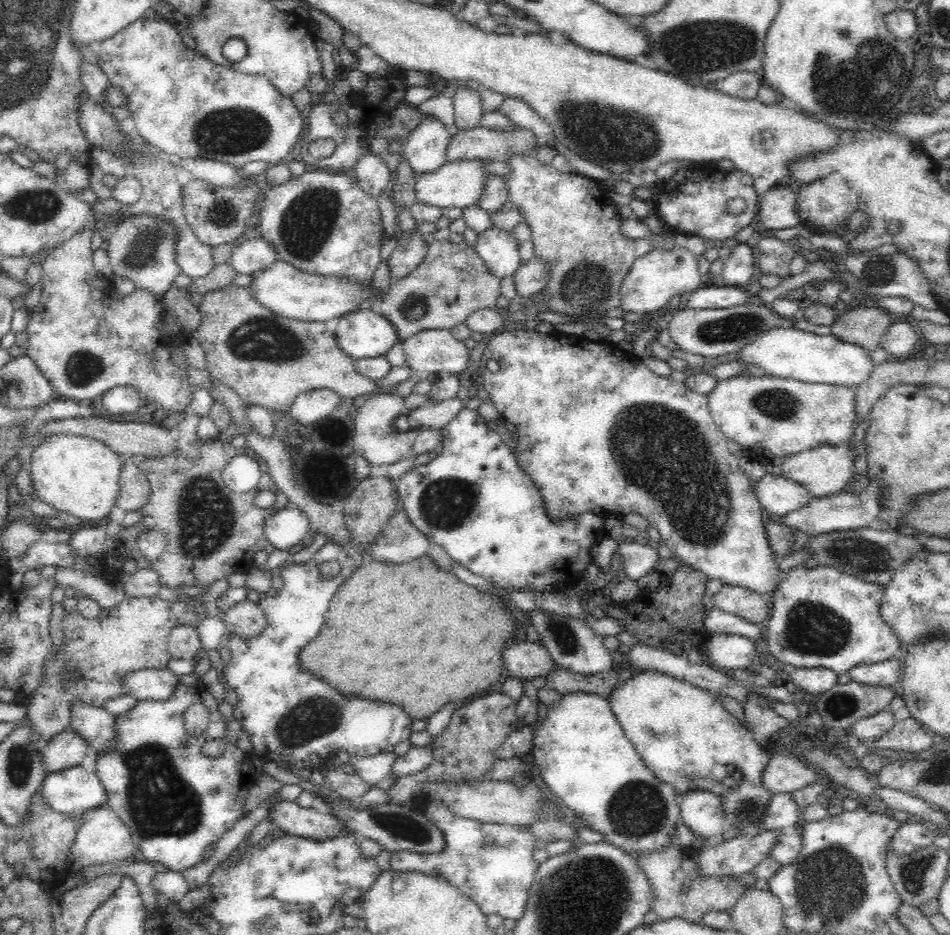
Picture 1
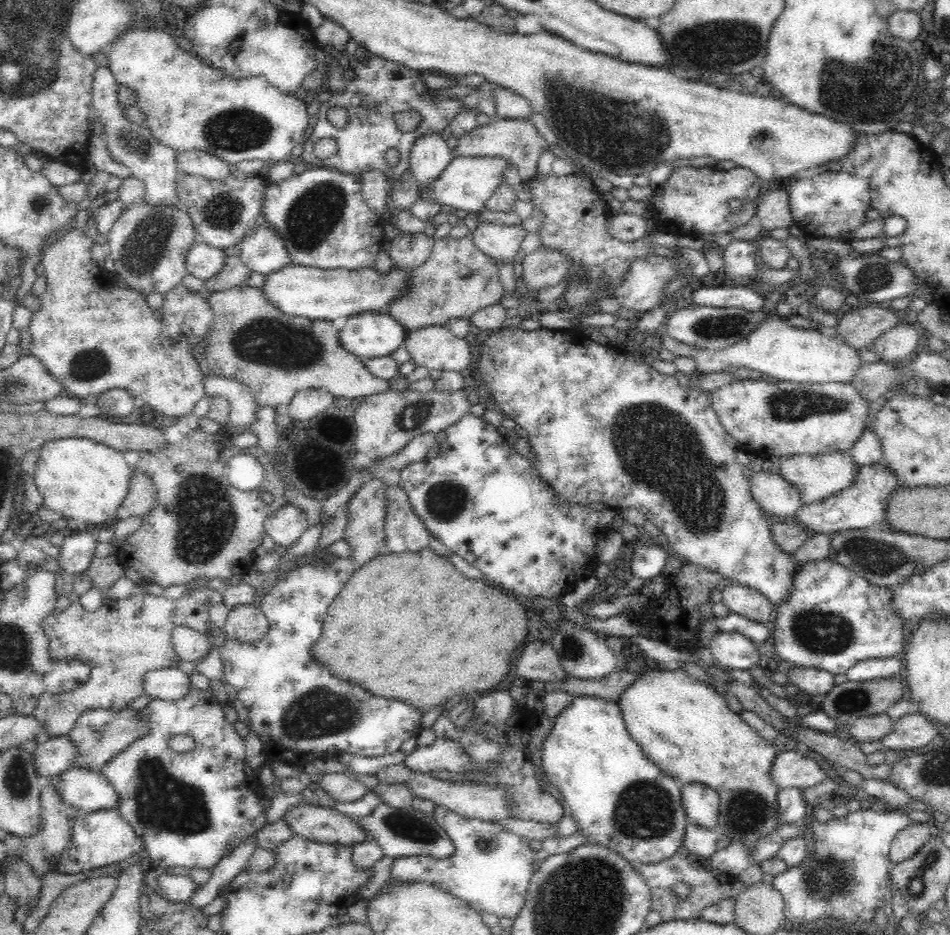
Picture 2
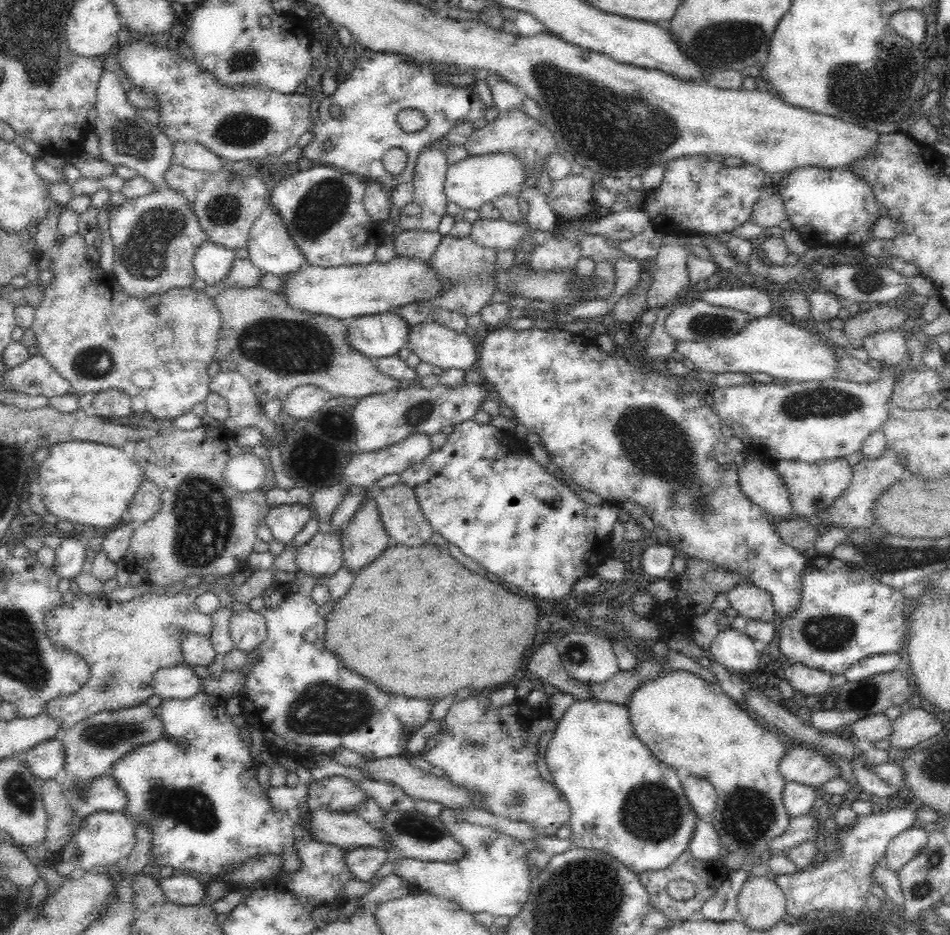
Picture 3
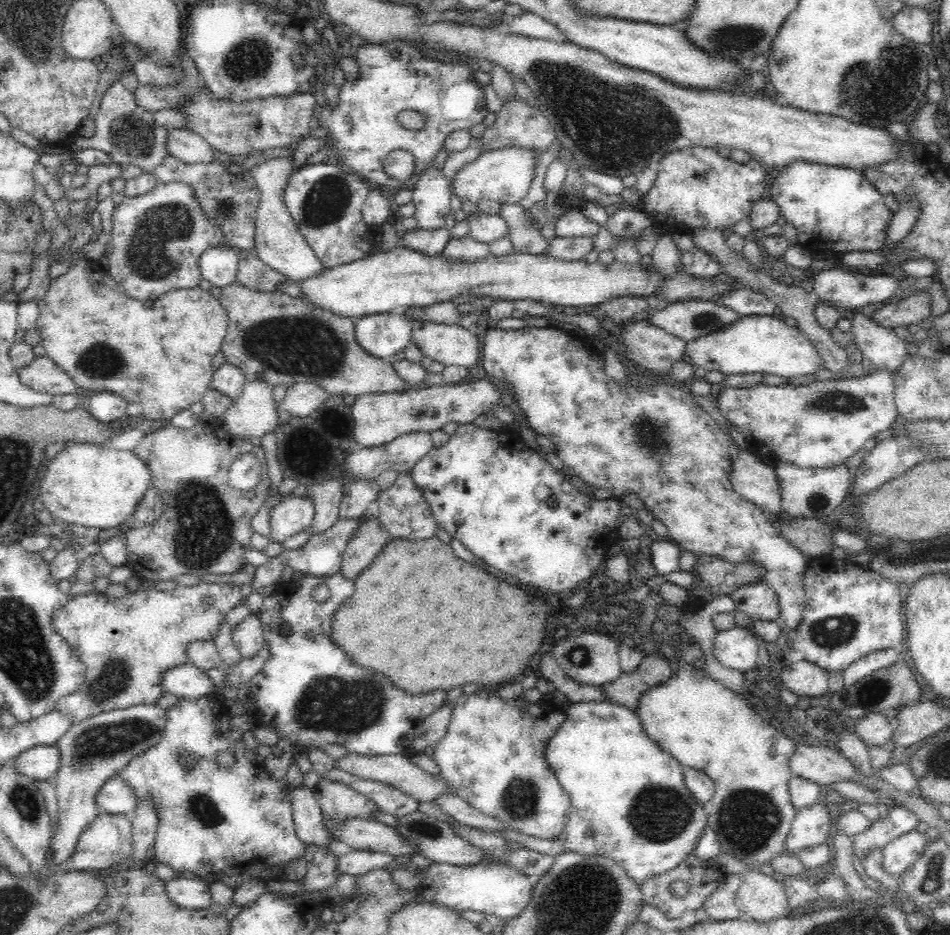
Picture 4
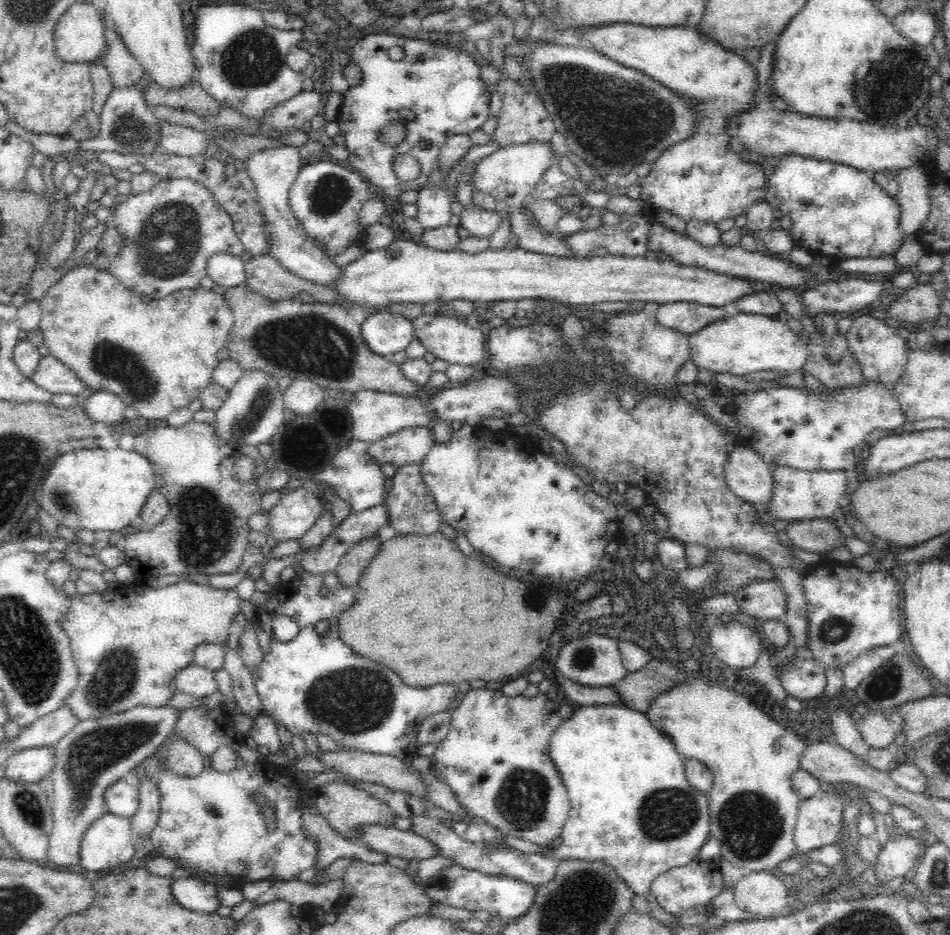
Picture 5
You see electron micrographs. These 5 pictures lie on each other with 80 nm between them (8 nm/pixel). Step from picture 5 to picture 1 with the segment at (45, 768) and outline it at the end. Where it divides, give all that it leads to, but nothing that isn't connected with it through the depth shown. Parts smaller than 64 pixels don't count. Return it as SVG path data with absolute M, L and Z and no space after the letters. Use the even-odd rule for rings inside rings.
M68 726L52 740L40 745L42 762L51 772L83 765L87 742Z

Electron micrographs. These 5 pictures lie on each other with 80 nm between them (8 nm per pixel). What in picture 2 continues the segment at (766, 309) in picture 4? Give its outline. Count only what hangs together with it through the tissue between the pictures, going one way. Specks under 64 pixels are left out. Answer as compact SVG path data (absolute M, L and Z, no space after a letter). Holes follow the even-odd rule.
M723 283L717 286L702 286L692 291L690 304L711 307L738 307L754 312L762 310L765 297L754 286Z

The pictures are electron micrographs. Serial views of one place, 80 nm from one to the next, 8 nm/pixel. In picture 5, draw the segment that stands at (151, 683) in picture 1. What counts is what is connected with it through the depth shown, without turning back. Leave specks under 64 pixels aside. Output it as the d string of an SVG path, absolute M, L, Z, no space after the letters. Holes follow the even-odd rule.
M188 664L172 676L176 692L184 692L194 698L202 698L217 691L214 671L207 668Z

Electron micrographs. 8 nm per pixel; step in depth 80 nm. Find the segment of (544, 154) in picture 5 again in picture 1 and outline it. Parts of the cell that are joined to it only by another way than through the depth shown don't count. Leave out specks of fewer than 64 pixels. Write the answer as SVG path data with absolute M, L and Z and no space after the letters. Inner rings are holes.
M461 160L456 162L447 162L438 166L436 170L430 172L420 172L418 174L414 171L414 202L424 203L430 206L438 206L440 208L466 208L466 206L476 205L482 190L484 190L484 182L486 182L487 172L482 167L482 160Z

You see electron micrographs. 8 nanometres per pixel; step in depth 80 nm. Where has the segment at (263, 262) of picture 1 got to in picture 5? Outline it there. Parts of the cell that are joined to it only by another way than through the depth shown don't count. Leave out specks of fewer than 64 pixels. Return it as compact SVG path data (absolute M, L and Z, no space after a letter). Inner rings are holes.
M284 145L281 148L266 148L254 152L246 160L245 171L256 185L260 201L260 213L262 213L262 221L264 221L262 233L266 235L266 241L269 245L269 252L266 255L270 255L290 273L294 273L304 280L328 285L338 278L340 266L317 249L312 240L306 236L303 228L300 227L299 220L289 207L290 187L304 163L298 152L299 148L292 145Z

